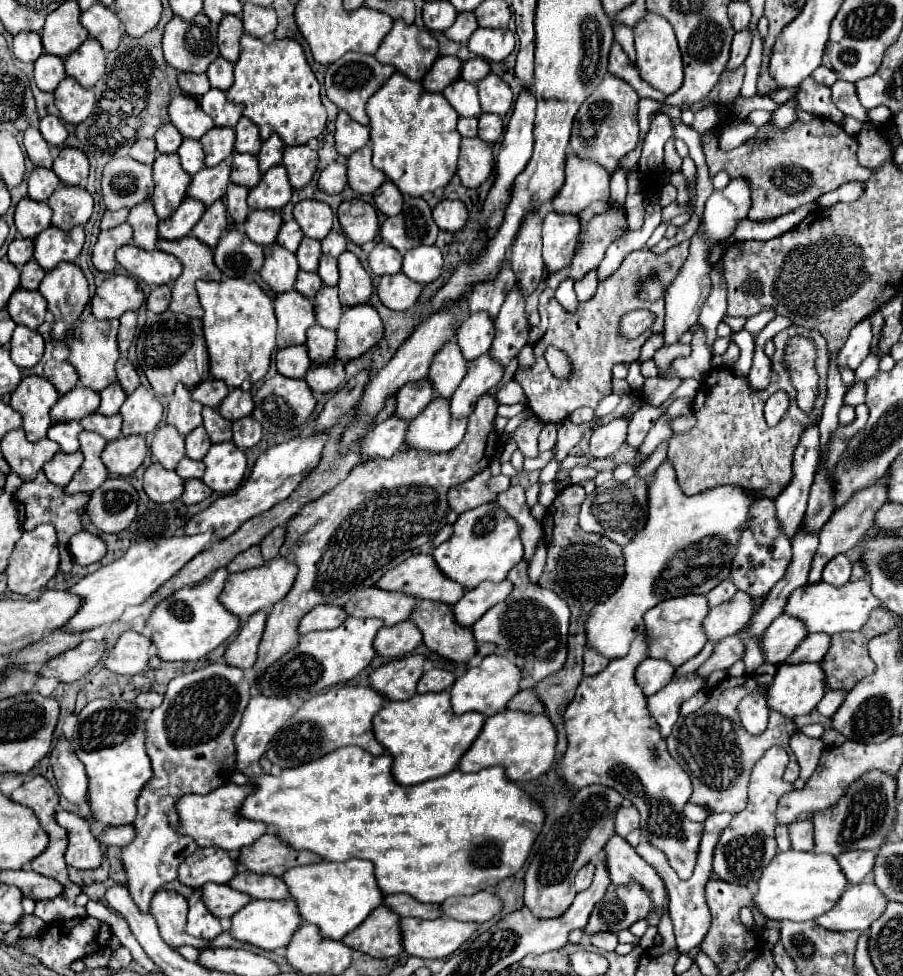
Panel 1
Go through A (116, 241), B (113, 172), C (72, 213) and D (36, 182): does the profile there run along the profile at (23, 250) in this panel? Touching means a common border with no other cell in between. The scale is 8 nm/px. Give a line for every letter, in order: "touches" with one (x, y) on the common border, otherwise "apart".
A: apart
B: apart
C: apart
D: apart

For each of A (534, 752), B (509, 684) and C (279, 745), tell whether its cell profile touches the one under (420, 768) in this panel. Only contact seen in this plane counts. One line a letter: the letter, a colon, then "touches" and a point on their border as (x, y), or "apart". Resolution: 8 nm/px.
A: touches (472, 743)
B: touches (465, 712)
C: touches (373, 730)

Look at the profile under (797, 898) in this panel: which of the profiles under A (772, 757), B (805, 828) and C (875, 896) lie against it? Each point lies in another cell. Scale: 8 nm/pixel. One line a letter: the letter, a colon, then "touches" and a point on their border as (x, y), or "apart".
A: touches (765, 867)
B: touches (801, 850)
C: touches (834, 903)

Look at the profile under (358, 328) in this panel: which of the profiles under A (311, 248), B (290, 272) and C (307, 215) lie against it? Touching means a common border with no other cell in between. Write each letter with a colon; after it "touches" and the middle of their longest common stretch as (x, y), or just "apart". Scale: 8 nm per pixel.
A: apart
B: apart
C: apart

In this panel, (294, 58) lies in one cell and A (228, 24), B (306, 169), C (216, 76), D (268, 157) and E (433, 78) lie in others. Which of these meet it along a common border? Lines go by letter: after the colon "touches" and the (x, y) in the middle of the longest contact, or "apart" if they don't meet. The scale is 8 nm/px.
A: touches (240, 48)
B: touches (295, 145)
C: touches (233, 76)
D: touches (277, 135)
E: apart

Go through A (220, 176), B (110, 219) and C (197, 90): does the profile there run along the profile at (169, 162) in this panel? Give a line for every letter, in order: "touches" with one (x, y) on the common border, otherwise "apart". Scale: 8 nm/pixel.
A: touches (188, 185)
B: apart
C: apart

